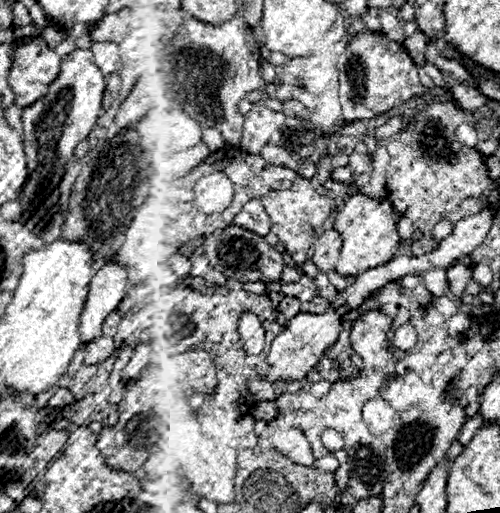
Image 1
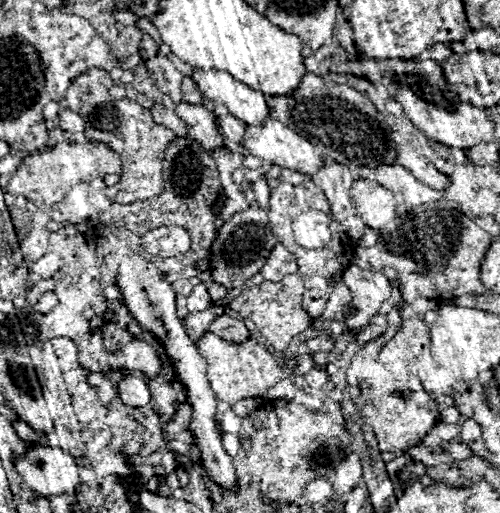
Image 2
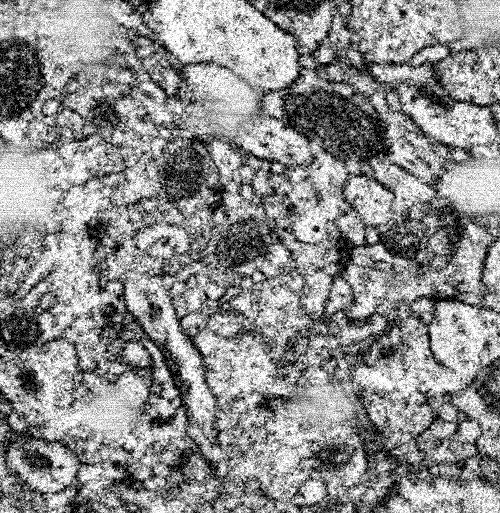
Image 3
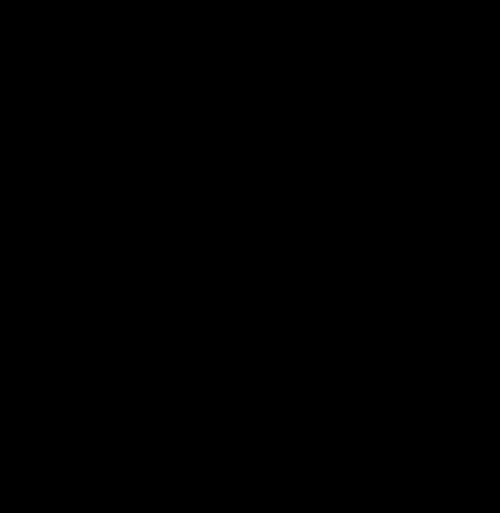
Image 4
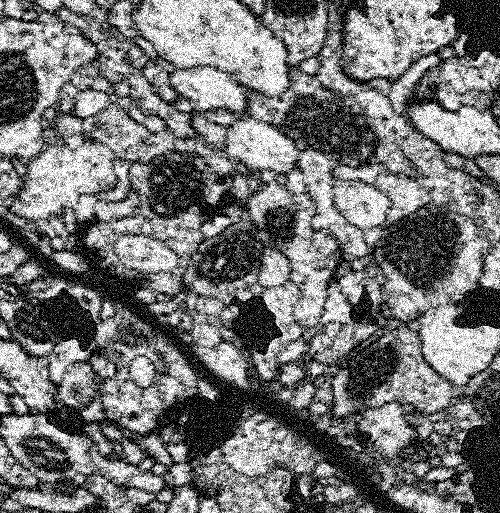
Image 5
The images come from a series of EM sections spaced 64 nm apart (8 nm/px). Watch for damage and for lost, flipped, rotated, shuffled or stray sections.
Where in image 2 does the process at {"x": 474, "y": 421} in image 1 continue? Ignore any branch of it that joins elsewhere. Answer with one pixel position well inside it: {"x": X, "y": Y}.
{"x": 29, "y": 434}

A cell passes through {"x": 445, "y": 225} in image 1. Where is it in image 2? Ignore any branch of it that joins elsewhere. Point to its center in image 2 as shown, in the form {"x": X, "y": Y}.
{"x": 232, "y": 443}

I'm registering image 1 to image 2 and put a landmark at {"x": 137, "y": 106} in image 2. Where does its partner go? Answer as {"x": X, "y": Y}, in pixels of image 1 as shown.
{"x": 124, "y": 403}

